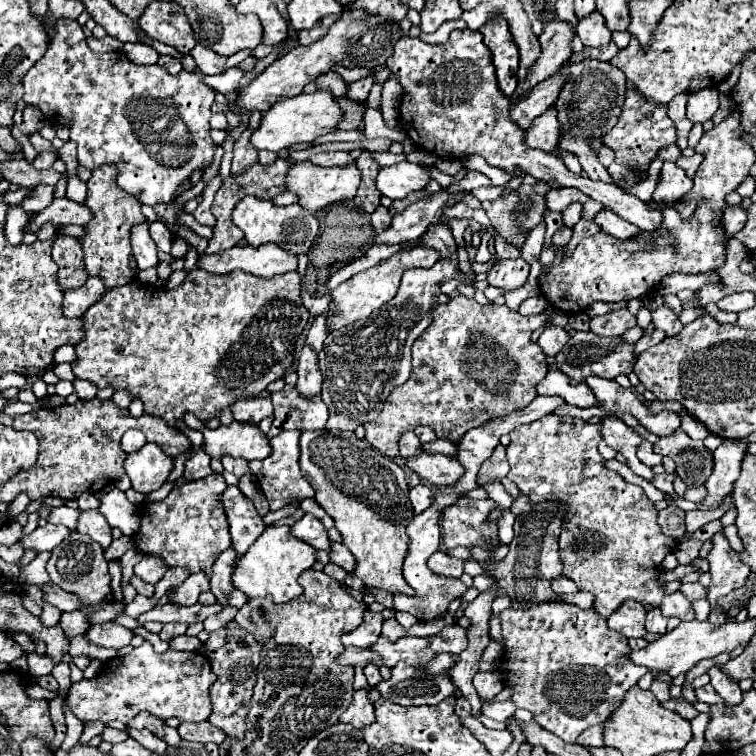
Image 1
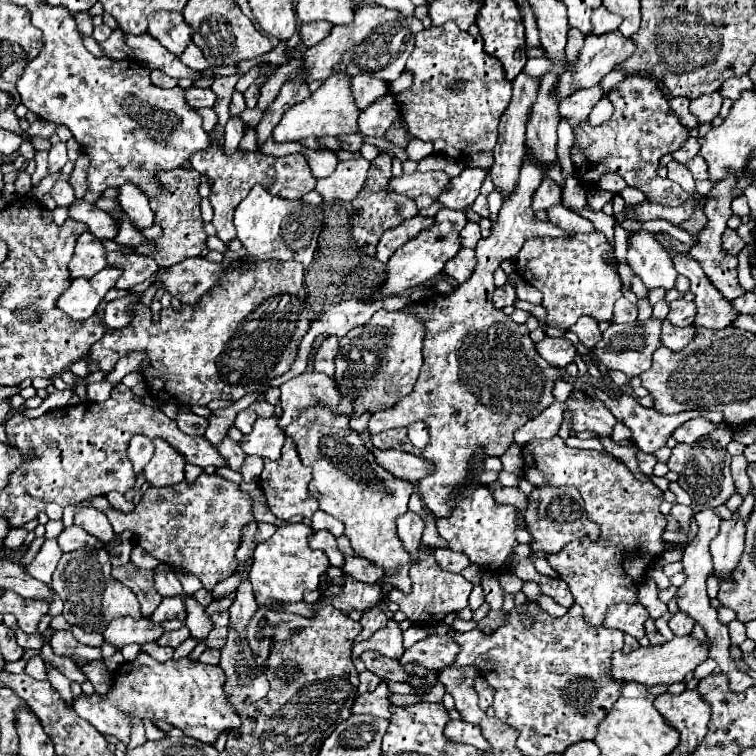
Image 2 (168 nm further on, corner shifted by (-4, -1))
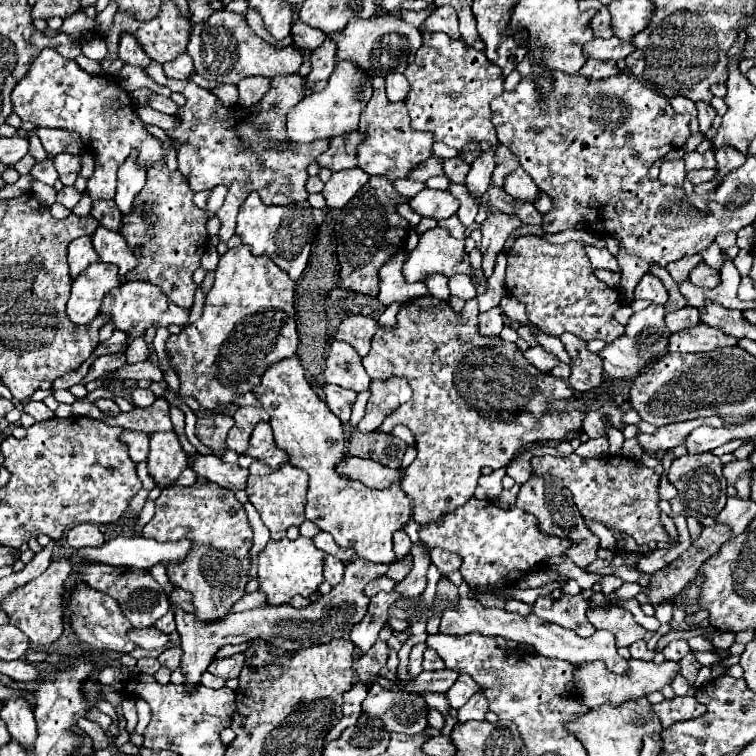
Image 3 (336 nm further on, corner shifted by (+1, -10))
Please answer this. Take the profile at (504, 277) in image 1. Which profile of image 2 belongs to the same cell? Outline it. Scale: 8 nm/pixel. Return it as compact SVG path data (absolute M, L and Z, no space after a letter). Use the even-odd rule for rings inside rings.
M507 281L503 287L497 287L495 293L493 293L493 305L497 309L503 309L507 305L513 305L515 303L515 283Z

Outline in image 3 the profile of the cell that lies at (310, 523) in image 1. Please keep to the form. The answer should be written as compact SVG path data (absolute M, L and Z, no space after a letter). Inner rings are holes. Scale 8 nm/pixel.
M326 556L326 562L324 562L324 578L326 582L330 582L330 586L336 586L344 576L344 564L338 560L338 558L330 558Z

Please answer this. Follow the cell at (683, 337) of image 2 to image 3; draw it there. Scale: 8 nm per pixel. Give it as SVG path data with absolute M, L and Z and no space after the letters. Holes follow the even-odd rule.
M698 324L682 334L672 334L668 352L712 352L718 346L736 346L738 338L724 334L718 328Z

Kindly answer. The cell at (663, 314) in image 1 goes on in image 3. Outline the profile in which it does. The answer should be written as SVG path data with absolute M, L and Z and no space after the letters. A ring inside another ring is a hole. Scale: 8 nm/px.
M686 306L682 310L666 314L666 326L670 332L680 332L680 330L692 328L696 324L700 324L700 312L692 306Z

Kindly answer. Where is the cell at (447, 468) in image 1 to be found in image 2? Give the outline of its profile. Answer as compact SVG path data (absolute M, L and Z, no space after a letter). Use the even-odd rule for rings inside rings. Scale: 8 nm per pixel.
M371 449L375 453L375 459L379 465L383 465L389 473L393 473L399 479L407 479L411 483L417 483L419 479L427 477L435 465L423 457L417 457L413 453L405 451L395 451L395 449Z

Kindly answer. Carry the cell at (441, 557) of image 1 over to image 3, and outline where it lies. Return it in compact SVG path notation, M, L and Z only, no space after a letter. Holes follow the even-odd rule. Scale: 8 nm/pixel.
M432 548L430 550L430 556L432 556L432 564L436 564L436 568L442 572L442 574L448 574L448 572L454 572L460 568L462 564L462 558L454 552L448 552L448 550L442 550L442 548Z

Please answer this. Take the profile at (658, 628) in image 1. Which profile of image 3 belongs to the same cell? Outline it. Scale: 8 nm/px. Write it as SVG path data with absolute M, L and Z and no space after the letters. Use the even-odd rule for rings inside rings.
M644 640L634 642L634 646L630 646L628 650L630 650L630 658L638 658L638 660L646 660L646 662L650 662L654 658L654 650L648 650Z

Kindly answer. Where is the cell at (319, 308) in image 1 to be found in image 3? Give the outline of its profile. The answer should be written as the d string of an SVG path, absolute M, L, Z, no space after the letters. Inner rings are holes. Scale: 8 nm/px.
M348 316L340 328L336 338L350 342L360 356L366 356L370 352L370 340L372 334L378 330L378 322L370 316Z

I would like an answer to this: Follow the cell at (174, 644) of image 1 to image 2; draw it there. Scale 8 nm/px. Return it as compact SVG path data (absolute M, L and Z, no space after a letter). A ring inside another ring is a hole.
M147 643L147 645L143 645L141 649L147 651L147 653L149 653L153 659L157 659L157 661L167 661L167 659L171 659L173 653L175 653L175 649L171 649L171 647L161 647L161 645L157 645L157 643Z

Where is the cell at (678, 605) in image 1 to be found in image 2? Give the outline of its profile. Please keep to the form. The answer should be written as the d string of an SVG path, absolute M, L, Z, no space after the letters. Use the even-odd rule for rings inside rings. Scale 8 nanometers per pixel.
M677 611L677 613L673 613L671 619L669 619L669 627L671 627L671 631L673 631L675 635L687 635L687 633L691 633L691 629L693 629L693 619L691 619L687 613Z

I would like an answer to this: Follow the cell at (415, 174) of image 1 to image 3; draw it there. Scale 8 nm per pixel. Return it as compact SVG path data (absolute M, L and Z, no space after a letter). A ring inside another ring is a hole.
M424 188L418 196L410 200L410 208L418 212L424 218L434 218L436 222L446 220L458 212L460 202L450 194L442 190L430 190Z

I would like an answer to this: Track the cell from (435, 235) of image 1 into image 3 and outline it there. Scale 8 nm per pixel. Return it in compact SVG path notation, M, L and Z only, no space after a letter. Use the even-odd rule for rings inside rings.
M460 274L454 276L454 278L450 278L450 296L458 296L462 300L476 298L476 290L474 290L470 278L460 276Z

